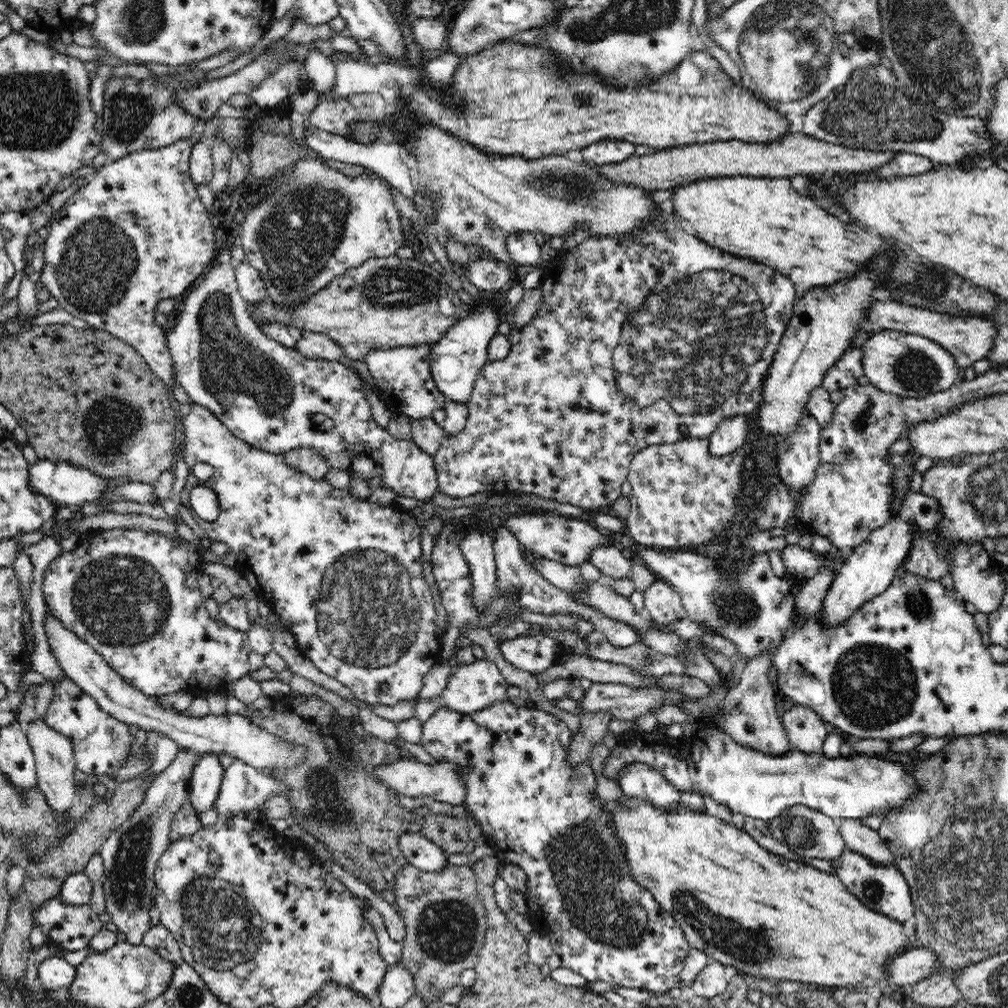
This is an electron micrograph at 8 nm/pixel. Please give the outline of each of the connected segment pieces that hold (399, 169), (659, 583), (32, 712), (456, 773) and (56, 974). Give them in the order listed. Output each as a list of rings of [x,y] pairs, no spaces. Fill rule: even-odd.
[[[311,129],[304,131],[304,141],[310,150],[317,152],[318,155],[330,160],[340,160],[340,162],[348,162],[348,164],[358,164],[370,167],[388,182],[394,185],[396,190],[400,191],[402,196],[406,196],[408,200],[414,202],[414,183],[410,182],[410,171],[407,169],[406,163],[402,160],[401,150],[398,142],[393,140],[378,140],[370,144],[362,144],[338,134],[323,132],[323,130]]]
[[[660,578],[644,590],[643,603],[658,625],[669,625],[685,617],[678,592]]]
[[[48,679],[44,684],[31,684],[14,718],[23,725],[44,719],[53,694],[54,686]]]
[[[400,758],[392,764],[380,764],[371,769],[372,775],[378,781],[394,787],[398,794],[403,796],[433,796],[438,802],[449,802],[452,805],[465,804],[465,772],[461,766],[449,763],[440,763],[435,760],[432,764],[424,764]]]
[[[61,957],[44,960],[38,968],[38,980],[46,990],[65,991],[74,982],[76,967],[71,966]]]

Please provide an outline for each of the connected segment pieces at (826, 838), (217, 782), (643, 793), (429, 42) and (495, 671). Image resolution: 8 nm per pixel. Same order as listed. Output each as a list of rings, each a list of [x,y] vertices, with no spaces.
[[[789,806],[781,812],[780,816],[771,819],[769,823],[771,835],[786,846],[788,850],[803,858],[832,860],[847,848],[843,836],[840,834],[837,821],[808,806]]]
[[[201,754],[194,763],[191,774],[191,788],[188,798],[196,813],[202,816],[218,798],[225,769],[220,765],[219,756]]]
[[[630,763],[620,778],[620,789],[626,797],[641,798],[660,810],[672,810],[680,805],[680,792],[657,770],[643,763]]]
[[[417,18],[409,22],[414,40],[423,50],[436,54],[445,47],[448,32],[443,22],[429,18]]]
[[[469,659],[462,665],[451,668],[448,684],[436,699],[420,699],[415,704],[414,717],[422,724],[434,714],[439,707],[451,708],[461,714],[474,714],[507,697],[509,683],[504,679],[500,669],[490,659]]]

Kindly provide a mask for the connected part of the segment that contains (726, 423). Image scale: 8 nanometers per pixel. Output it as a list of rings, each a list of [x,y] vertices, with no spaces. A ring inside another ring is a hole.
[[[746,414],[732,415],[730,418],[722,419],[716,430],[708,436],[710,454],[719,457],[741,447],[745,440],[748,440],[748,434],[752,434],[750,428],[752,428],[752,420]]]

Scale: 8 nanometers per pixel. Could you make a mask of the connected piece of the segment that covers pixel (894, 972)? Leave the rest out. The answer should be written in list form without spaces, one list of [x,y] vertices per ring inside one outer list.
[[[912,946],[890,962],[890,982],[908,988],[938,974],[939,956],[932,949]]]

